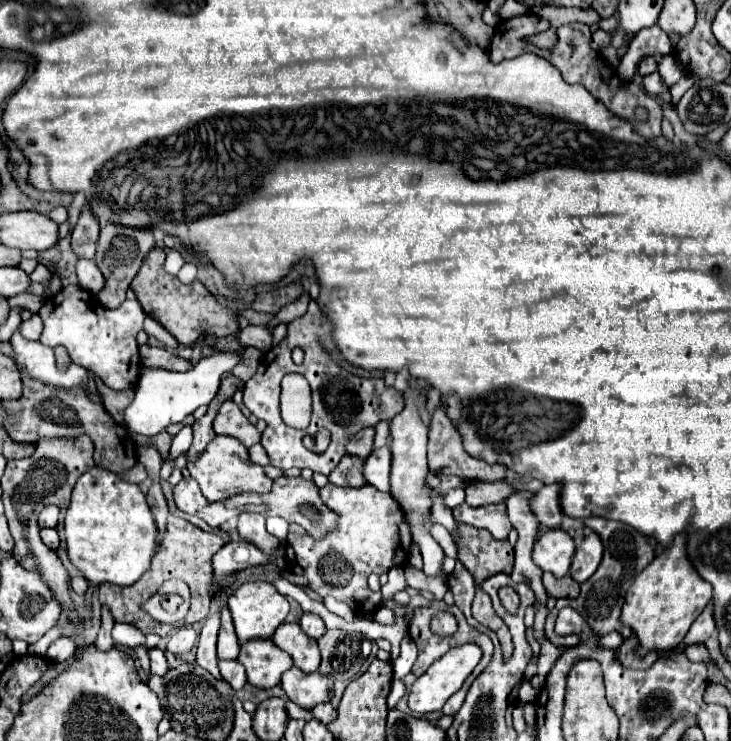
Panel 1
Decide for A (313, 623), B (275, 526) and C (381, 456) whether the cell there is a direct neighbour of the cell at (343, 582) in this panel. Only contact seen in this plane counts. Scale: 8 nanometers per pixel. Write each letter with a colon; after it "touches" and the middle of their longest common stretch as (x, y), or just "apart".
A: apart
B: touches (288, 531)
C: touches (377, 488)

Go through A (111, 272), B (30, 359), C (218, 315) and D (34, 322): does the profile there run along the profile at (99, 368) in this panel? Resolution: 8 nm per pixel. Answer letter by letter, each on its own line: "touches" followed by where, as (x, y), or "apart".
A: touches (108, 307)
B: touches (80, 365)
C: touches (141, 306)
D: touches (42, 325)

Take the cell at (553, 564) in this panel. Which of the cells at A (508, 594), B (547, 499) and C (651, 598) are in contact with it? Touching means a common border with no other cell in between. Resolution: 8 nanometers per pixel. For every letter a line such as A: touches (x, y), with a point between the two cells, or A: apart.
A: apart
B: touches (551, 527)
C: apart

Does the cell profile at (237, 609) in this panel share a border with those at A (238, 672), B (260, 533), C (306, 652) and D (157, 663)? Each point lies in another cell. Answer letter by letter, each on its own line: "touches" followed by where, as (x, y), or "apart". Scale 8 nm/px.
A: apart
B: apart
C: touches (276, 628)
D: apart

